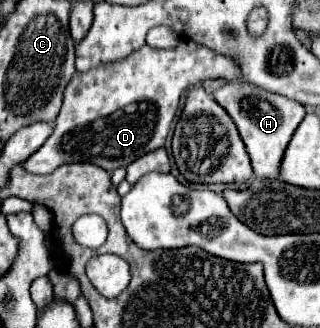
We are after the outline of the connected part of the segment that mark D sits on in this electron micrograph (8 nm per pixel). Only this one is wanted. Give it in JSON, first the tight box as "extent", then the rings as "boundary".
{"extent":[21,39,239,175],"boundary":[[[181,39],[175,49],[153,49],[145,45],[133,55],[121,59],[121,63],[111,63],[109,67],[95,67],[93,71],[85,73],[77,71],[69,81],[69,87],[65,89],[63,107],[57,115],[53,135],[29,159],[25,159],[21,167],[33,175],[49,175],[65,163],[93,163],[105,171],[127,167],[141,155],[163,147],[169,135],[171,121],[179,109],[181,95],[191,85],[219,77],[225,81],[233,81],[237,75],[239,67],[233,63],[233,59],[217,55],[215,51],[201,47],[199,43],[193,43],[189,39]]]}

